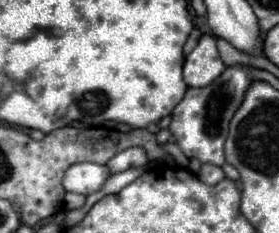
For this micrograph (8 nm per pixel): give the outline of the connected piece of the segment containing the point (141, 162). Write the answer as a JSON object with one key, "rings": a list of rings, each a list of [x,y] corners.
{"rings":[[[127,148],[119,154],[115,154],[109,162],[107,162],[107,168],[111,174],[117,174],[117,172],[125,172],[129,168],[141,168],[145,166],[149,160],[147,160],[147,154],[143,152],[143,148]]]}

